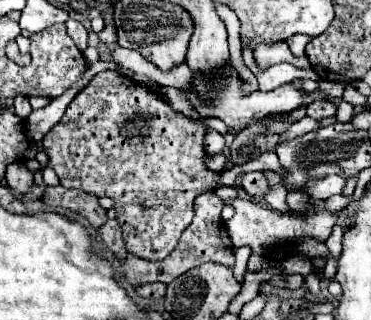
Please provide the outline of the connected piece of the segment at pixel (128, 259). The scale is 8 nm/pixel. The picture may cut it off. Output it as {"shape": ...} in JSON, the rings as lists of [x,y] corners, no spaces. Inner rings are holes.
{"shape":[[[204,193],[204,195],[196,197],[196,201],[194,201],[194,221],[182,233],[176,249],[162,261],[146,261],[146,259],[134,257],[126,247],[122,247],[122,233],[120,233],[120,225],[118,225],[116,219],[108,219],[98,229],[98,233],[100,233],[102,241],[106,243],[106,247],[122,261],[122,273],[128,279],[128,283],[132,283],[132,285],[142,285],[142,283],[152,283],[152,281],[170,283],[176,277],[180,277],[182,273],[186,273],[188,269],[200,267],[202,263],[208,263],[208,261],[222,263],[222,265],[228,265],[228,267],[234,265],[232,243],[228,241],[228,233],[224,229],[222,219],[220,219],[222,207],[224,207],[224,203],[214,193]]]}

